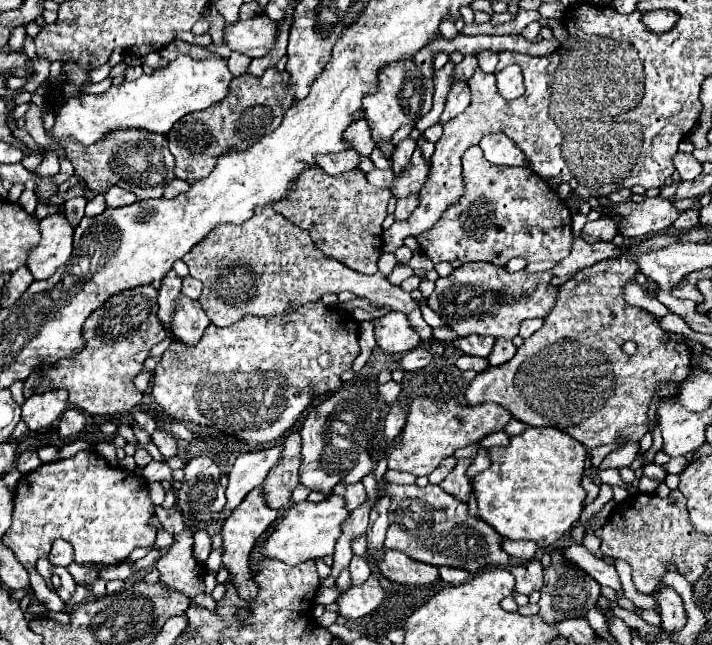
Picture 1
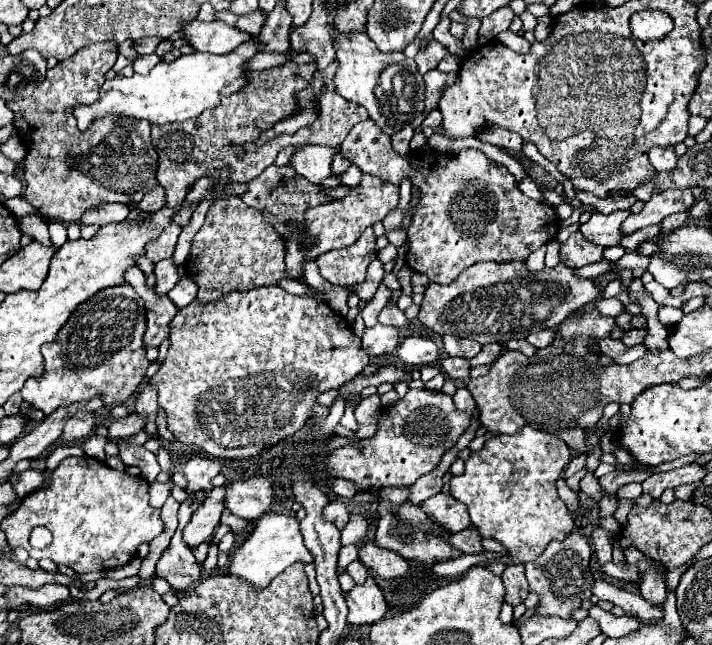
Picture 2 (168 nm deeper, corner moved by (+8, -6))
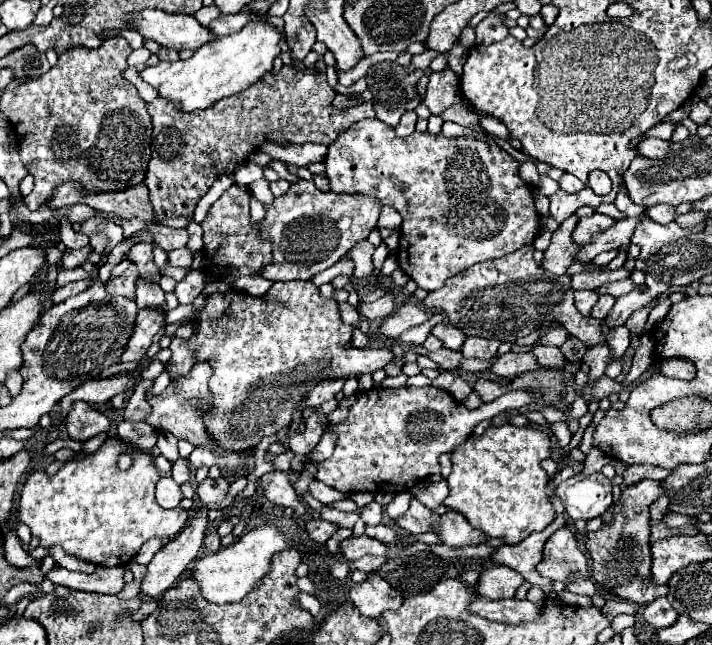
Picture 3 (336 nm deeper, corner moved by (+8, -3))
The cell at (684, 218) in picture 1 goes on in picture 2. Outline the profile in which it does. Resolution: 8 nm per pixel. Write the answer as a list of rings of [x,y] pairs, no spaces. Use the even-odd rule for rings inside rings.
[[[676,212],[676,214],[670,214],[670,216],[666,216],[666,218],[660,222],[660,228],[662,228],[664,234],[668,234],[668,232],[672,232],[672,230],[684,226],[686,218],[688,218],[688,212]]]

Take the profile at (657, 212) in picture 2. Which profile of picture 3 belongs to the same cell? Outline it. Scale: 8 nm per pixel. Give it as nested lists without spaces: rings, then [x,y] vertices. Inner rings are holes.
[[[646,213],[636,215],[636,217],[626,217],[620,219],[614,227],[610,227],[608,231],[604,231],[602,235],[596,235],[596,239],[588,245],[582,247],[582,255],[578,261],[592,261],[598,253],[602,251],[610,251],[610,249],[620,249],[622,245],[630,243],[632,233],[636,231],[636,227],[644,221]]]

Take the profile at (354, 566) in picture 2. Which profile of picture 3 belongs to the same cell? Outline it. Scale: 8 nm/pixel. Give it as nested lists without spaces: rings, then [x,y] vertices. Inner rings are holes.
[[[360,557],[354,561],[354,567],[358,571],[364,571],[364,573],[376,573],[380,569],[380,565],[384,565],[386,559],[384,557]]]

